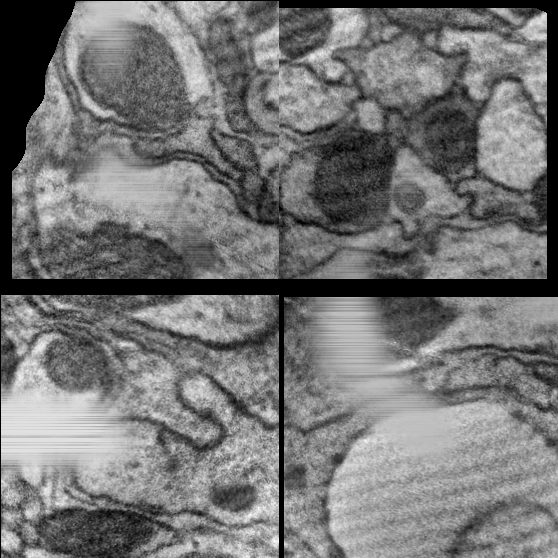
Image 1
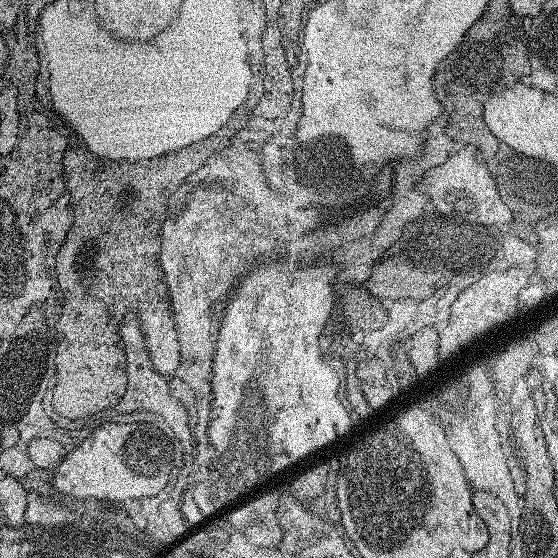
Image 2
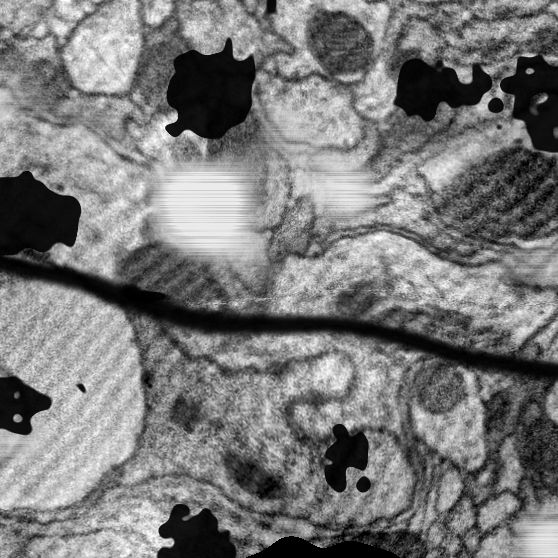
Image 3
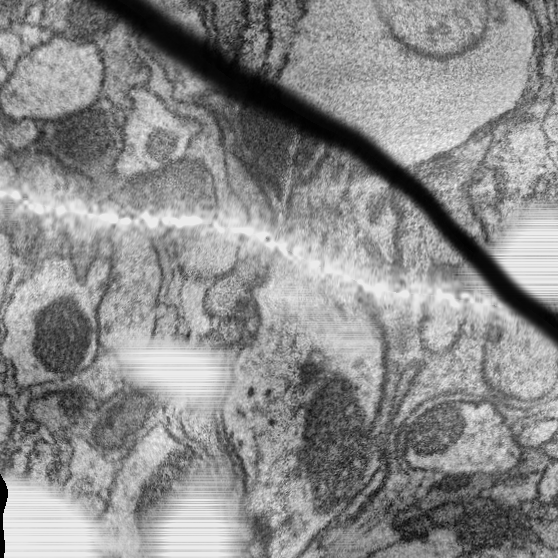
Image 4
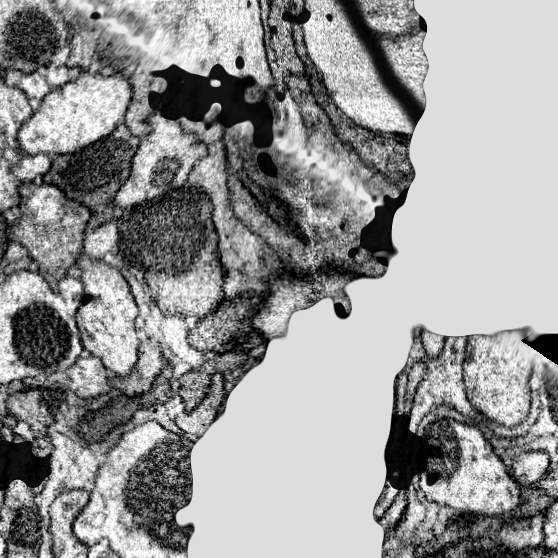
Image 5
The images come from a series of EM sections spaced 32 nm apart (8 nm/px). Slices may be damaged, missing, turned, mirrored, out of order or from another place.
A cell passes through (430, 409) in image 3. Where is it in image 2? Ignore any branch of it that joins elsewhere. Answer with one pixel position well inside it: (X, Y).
(121, 461)

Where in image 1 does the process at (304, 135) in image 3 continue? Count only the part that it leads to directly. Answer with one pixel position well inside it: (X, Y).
(284, 95)

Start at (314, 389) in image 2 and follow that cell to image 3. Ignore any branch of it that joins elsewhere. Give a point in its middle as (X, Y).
(380, 300)

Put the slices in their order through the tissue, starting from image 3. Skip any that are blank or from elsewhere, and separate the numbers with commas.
3, 1, 4, 5, 2

